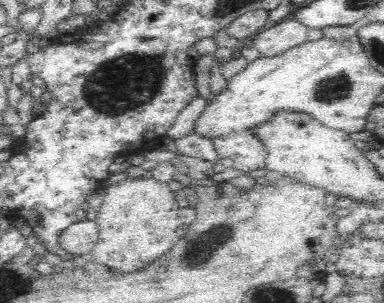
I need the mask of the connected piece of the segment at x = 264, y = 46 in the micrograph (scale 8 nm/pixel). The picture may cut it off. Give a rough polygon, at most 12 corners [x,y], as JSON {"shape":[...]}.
{"shape":[[286,17],[251,43],[276,58],[307,41],[308,27]]}

